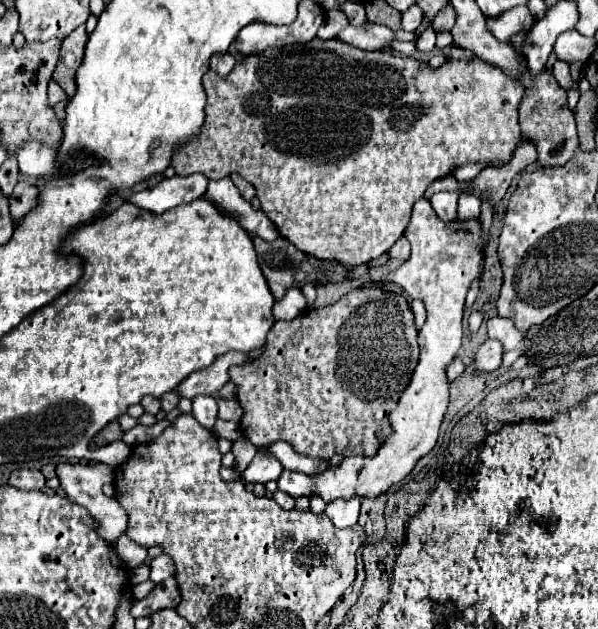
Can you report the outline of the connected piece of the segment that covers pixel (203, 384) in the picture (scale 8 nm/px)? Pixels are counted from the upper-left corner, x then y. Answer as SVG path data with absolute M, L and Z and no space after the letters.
M228 352L222 358L218 358L212 366L208 366L206 370L198 370L190 374L190 378L186 378L182 386L178 386L178 394L182 398L194 398L198 394L214 394L230 380L230 374L228 374L230 366L238 366L246 362L252 362L250 354Z

